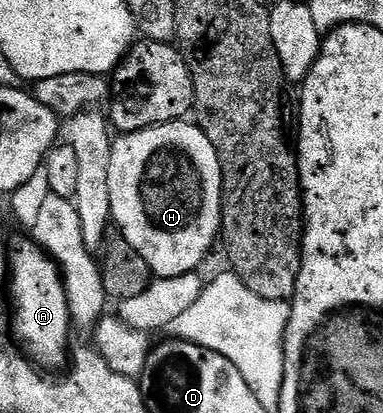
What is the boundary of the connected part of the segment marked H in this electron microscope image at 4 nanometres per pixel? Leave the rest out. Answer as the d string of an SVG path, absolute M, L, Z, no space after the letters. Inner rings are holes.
M190 120L170 121L164 125L145 127L141 131L116 136L111 142L111 158L109 159L109 199L111 200L111 215L114 224L126 241L138 251L141 259L145 259L145 263L149 263L152 274L156 278L180 277L186 273L196 272L200 268L199 264L206 259L207 252L220 240L223 227L223 168L213 143L209 143L203 130Z

